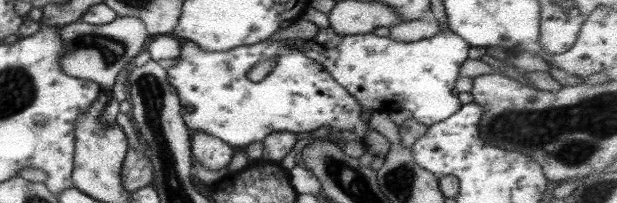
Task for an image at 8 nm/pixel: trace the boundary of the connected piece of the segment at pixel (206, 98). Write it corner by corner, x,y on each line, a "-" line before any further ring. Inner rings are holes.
180,40
180,54
176,63
167,69
168,83
174,88
180,102
181,117
190,134
195,132
218,138
234,149
240,149
250,143
262,142
269,134
309,133
328,125
334,134
344,136
346,141
363,144
365,131
370,128
360,120
361,109
358,102
334,78
322,70
320,64
309,60
300,50
292,48
287,40
261,41
252,45
242,45
228,51
202,51
198,45
188,40
-
274,59
274,68
262,78
261,82
252,83
246,78
248,69
258,61

